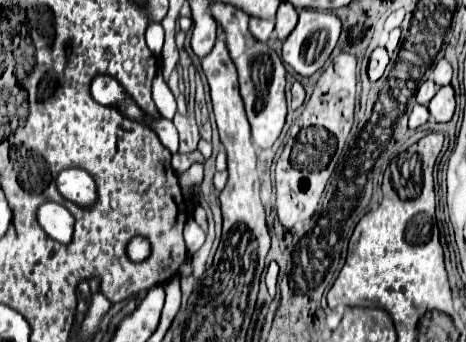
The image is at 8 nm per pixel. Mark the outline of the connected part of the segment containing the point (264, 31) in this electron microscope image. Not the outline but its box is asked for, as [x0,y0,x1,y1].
[250,18,274,44]

